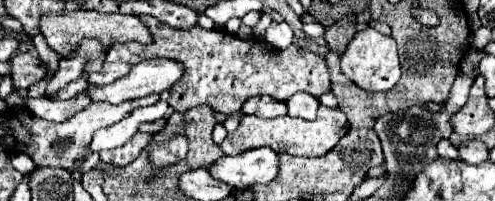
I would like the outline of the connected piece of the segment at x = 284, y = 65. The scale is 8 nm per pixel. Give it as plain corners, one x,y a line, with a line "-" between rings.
140,16
140,18
152,30
154,44
148,44
148,46
144,46
140,42
114,44
110,48
106,60
104,60
102,70
100,72
92,72
92,74
86,76
88,86
112,84
118,78
126,76
128,70
132,70
132,66
136,66
138,62
152,60
152,58
170,58
170,60
176,60
176,62
180,62
184,66
184,74
176,82
176,86
172,88
172,96
170,96
170,106
176,112
186,112
186,110
190,110
194,106
208,104
208,106
212,106
214,112
222,112
222,114
228,116
228,114
236,114
240,110
240,106
248,98
258,96
258,94
268,94
274,100
286,102
296,92
308,92
314,98
320,98
322,94
330,92
330,72
328,72
326,60
324,60
324,56
320,56
316,52
302,50
302,48
296,48
296,46
288,46
286,50
268,50
266,42
256,38
256,36
248,38
248,40
242,40
242,38
238,38
238,36
226,32
226,30
204,30
200,26
192,26
192,30
176,30
172,26
164,26
164,22
160,22
160,20
152,18
152,16

